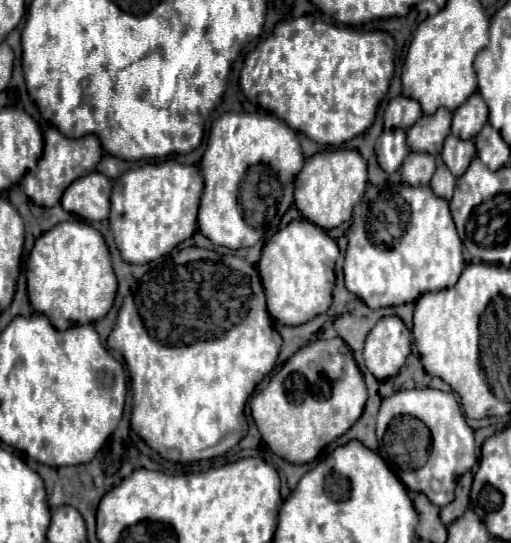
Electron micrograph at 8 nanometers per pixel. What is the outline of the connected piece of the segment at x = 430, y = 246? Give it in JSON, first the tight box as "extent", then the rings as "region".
{"extent":[345,183,463,309],"region":[[[405,183],[395,185],[397,199],[403,199],[409,209],[409,223],[401,237],[393,245],[375,245],[367,237],[365,219],[355,215],[349,227],[349,247],[345,253],[345,287],[363,299],[371,309],[403,305],[415,301],[425,291],[439,291],[453,287],[463,271],[463,243],[453,227],[449,203],[433,195],[431,187],[409,187]]]}

